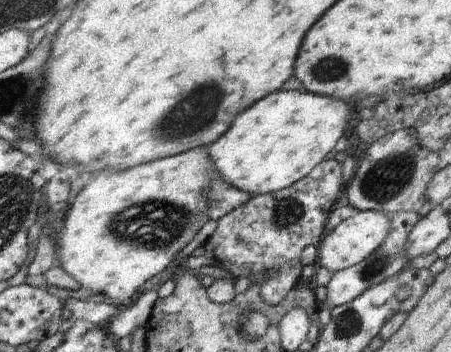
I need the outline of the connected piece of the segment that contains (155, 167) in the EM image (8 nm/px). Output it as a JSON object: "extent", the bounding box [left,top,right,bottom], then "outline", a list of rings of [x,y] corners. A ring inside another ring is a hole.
{"extent":[55,147,221,306],"outline":[[[197,147],[166,159],[116,171],[105,169],[73,199],[64,220],[60,238],[55,241],[55,265],[63,267],[85,289],[127,306],[143,291],[145,282],[163,272],[177,254],[197,236],[211,219],[208,194],[214,181],[221,177],[208,150]]]}

